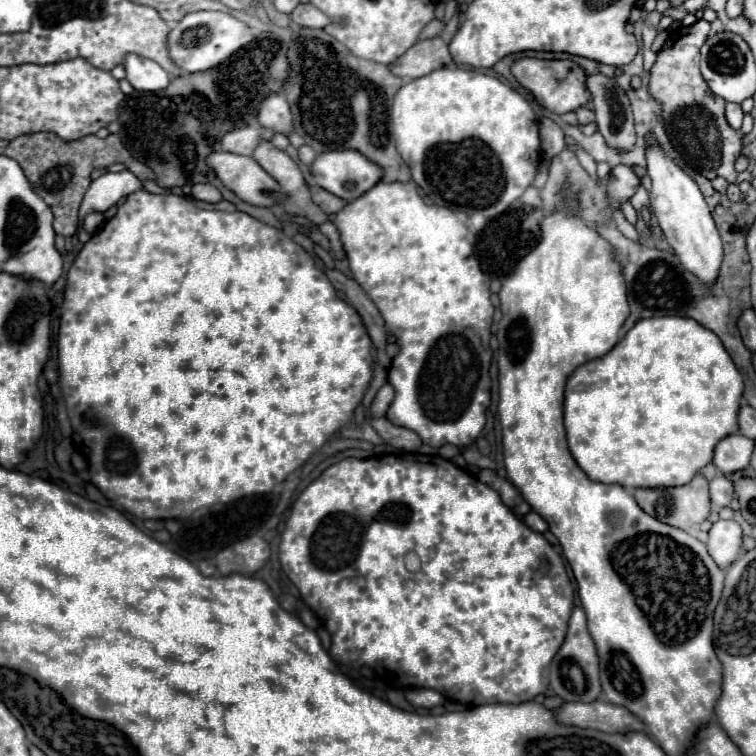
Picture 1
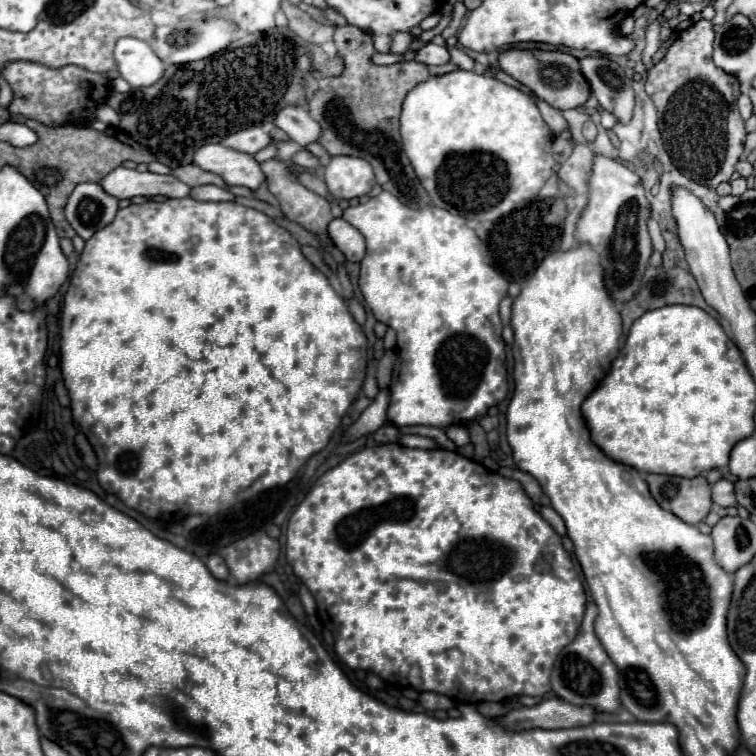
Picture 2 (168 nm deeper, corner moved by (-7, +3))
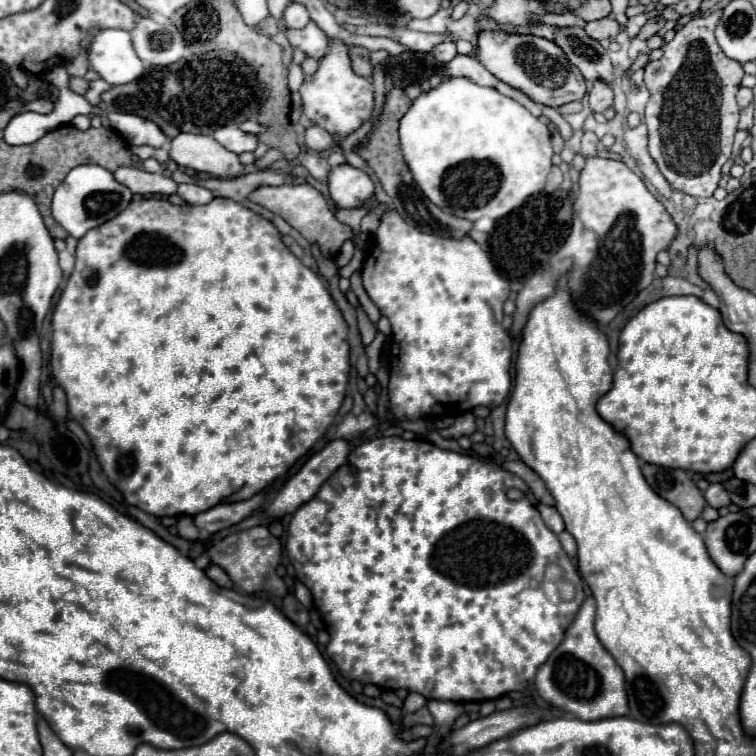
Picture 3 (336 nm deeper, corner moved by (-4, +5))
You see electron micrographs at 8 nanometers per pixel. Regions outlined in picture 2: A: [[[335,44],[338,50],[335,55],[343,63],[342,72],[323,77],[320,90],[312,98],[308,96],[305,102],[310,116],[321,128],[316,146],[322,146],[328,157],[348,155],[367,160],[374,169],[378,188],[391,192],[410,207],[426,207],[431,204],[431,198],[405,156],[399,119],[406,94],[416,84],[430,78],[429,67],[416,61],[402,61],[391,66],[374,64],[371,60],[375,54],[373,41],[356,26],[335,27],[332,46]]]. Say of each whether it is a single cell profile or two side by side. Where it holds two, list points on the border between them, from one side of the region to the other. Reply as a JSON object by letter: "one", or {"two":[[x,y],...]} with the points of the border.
{"A":"one"}

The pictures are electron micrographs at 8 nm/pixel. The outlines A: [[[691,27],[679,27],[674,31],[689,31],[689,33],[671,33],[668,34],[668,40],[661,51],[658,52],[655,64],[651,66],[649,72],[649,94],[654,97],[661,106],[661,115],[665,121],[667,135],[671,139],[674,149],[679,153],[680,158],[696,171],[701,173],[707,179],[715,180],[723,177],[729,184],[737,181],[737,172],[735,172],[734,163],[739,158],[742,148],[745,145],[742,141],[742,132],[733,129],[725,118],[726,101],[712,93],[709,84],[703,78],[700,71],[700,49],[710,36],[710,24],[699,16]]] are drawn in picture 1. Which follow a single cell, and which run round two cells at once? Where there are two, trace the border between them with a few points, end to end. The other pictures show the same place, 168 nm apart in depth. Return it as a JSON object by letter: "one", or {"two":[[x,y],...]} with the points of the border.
{"A":"one"}

